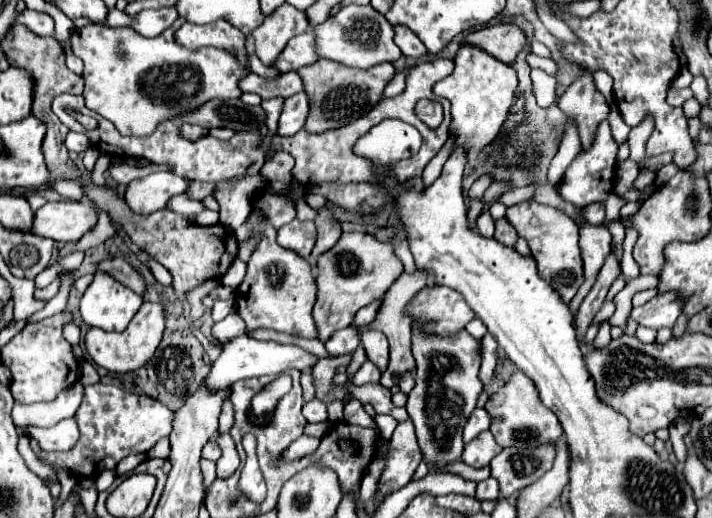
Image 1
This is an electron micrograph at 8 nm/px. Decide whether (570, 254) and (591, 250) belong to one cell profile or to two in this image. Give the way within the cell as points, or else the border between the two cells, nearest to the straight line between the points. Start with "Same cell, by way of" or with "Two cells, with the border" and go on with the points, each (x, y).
Two cells, with the border (569, 303), (576, 296), (584, 281), (578, 222)

